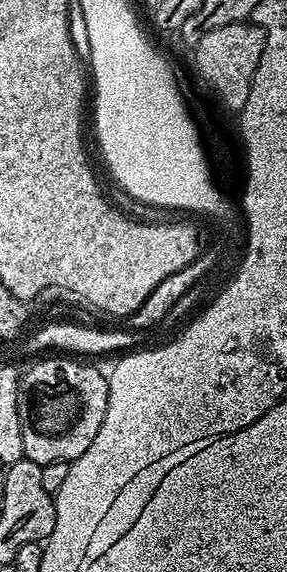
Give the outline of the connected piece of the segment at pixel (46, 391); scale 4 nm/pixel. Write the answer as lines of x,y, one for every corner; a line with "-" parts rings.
46,355
35,360
30,370
21,374
18,383
18,402
20,403
20,423
24,431
24,458
43,466
48,463
68,461
73,463
96,439
100,423
108,411
108,387
110,382
105,372
101,373
94,365
82,359
71,359
66,355

